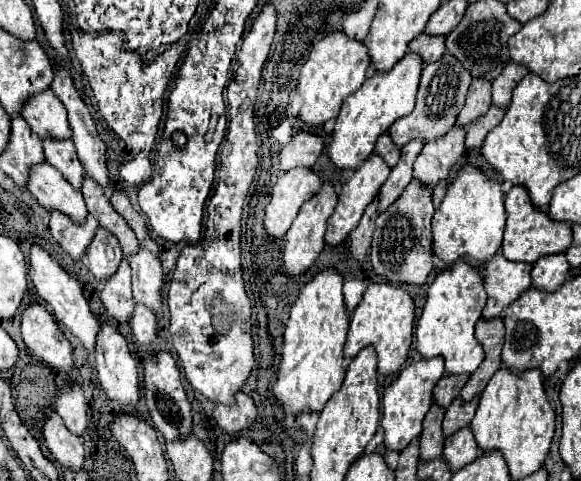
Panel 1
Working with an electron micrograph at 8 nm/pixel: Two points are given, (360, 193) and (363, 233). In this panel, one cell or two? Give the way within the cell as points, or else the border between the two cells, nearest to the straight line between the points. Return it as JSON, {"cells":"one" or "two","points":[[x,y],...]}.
{"cells":"two","points":[[348,240],[350,232],[355,230],[360,223],[360,218],[364,215],[368,204],[379,195]]}

